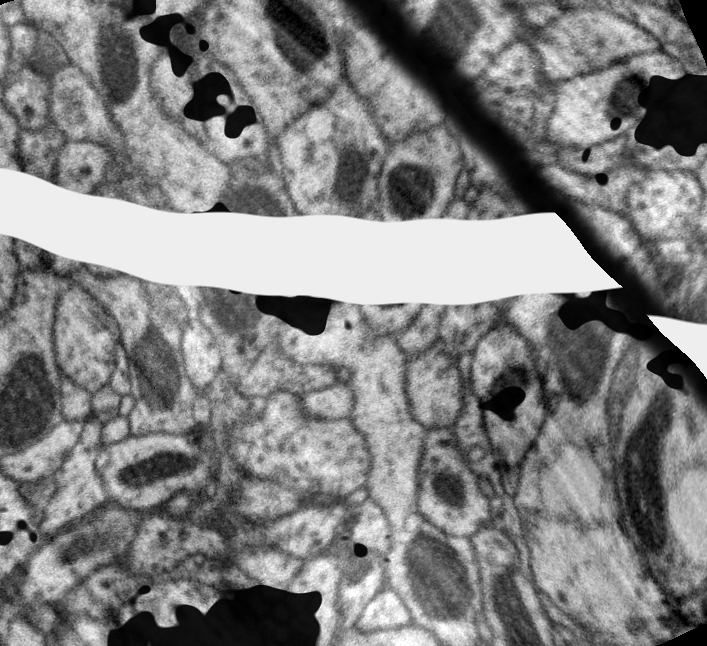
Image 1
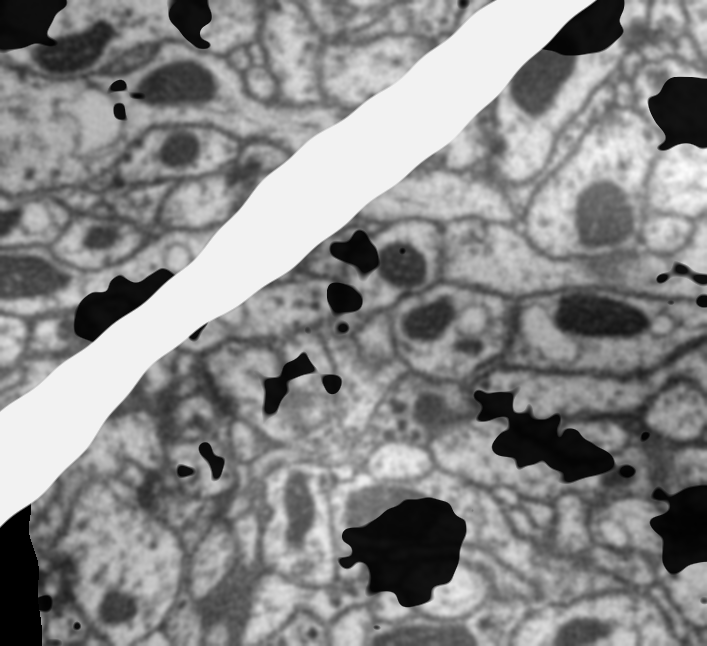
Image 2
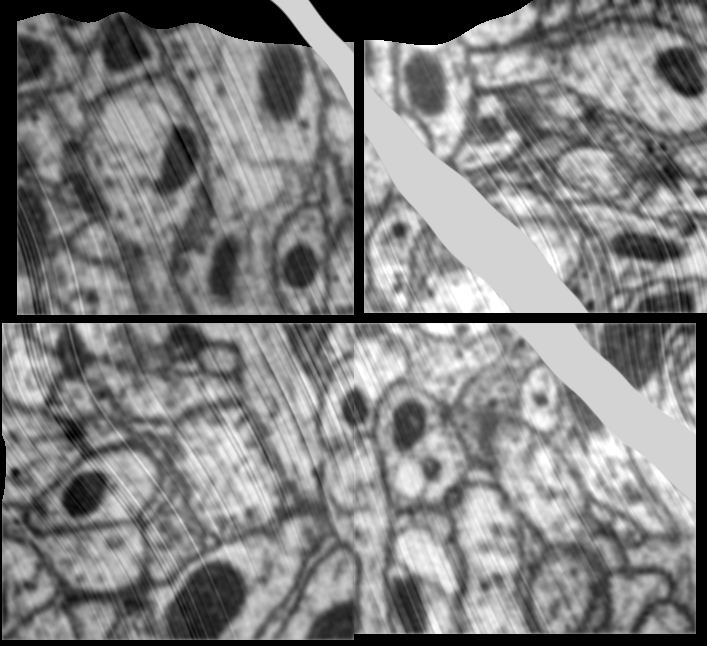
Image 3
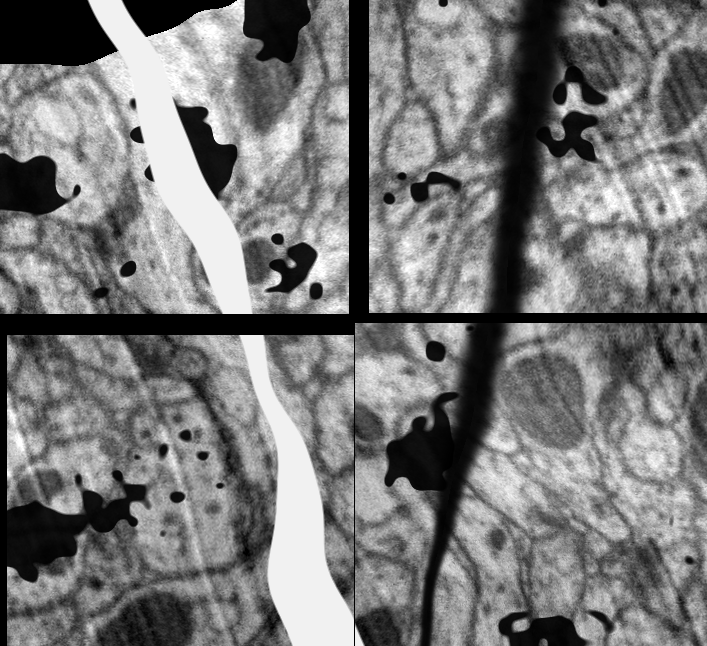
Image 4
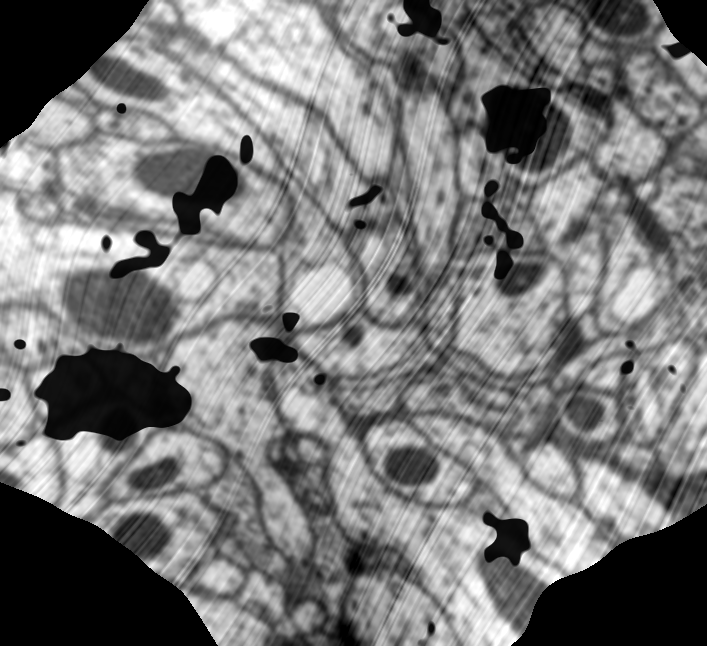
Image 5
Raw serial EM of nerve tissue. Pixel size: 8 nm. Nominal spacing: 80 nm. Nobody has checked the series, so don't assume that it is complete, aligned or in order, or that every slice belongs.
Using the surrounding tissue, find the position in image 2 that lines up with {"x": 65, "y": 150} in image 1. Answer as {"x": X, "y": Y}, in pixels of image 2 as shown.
{"x": 579, "y": 543}

